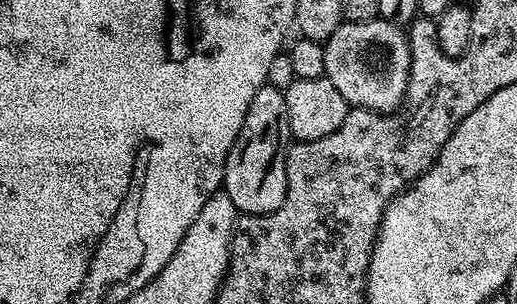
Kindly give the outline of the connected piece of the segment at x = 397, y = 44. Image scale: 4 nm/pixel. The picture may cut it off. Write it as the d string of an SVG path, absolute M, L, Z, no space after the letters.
M381 18L367 24L342 21L341 26L324 42L325 77L339 88L343 100L358 110L392 114L405 101L411 52L406 31Z

